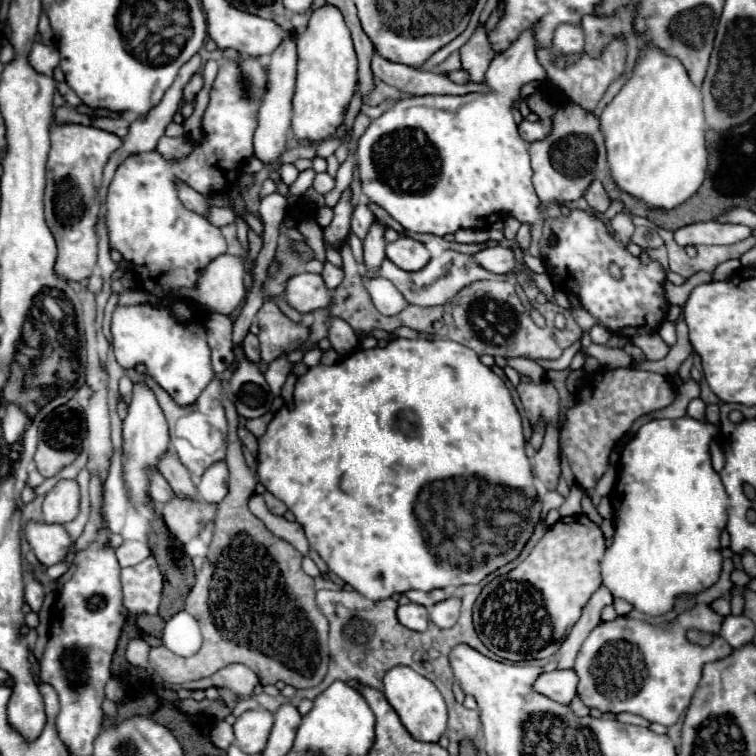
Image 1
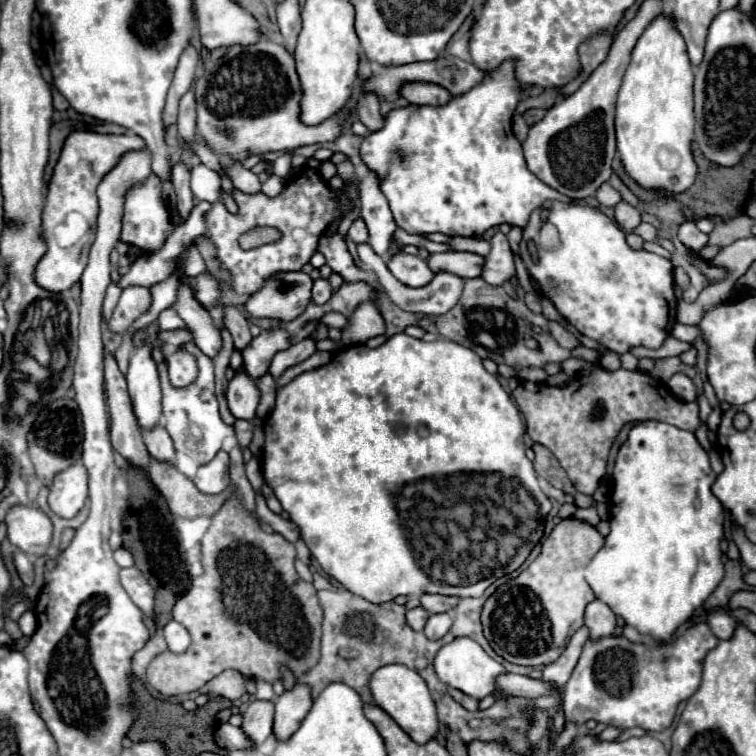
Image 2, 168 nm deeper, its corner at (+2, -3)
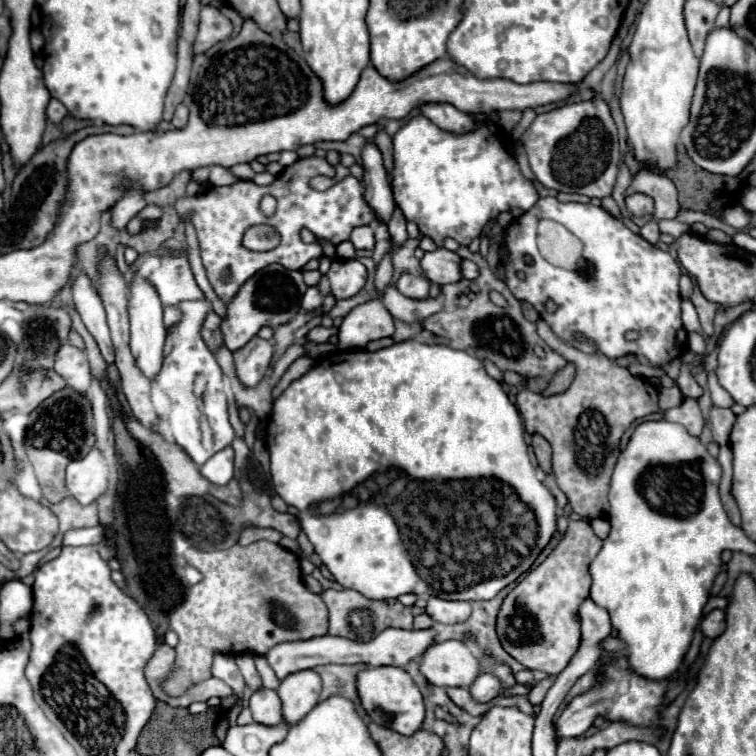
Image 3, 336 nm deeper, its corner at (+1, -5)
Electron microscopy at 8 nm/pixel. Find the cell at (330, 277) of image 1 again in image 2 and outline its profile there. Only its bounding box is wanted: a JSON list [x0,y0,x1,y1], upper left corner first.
[312,278,332,304]

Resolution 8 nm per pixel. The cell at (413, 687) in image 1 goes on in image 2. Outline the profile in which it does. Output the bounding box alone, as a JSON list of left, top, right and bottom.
[370,664,438,744]

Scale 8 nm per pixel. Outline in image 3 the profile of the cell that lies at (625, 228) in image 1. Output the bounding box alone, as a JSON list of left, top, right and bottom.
[627,194,653,216]

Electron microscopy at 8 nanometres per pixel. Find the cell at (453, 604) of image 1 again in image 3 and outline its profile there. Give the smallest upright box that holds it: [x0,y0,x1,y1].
[265,628,435,680]

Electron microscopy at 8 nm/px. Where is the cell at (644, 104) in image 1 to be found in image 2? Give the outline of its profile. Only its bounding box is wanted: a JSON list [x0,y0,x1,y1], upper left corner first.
[616,14,698,192]

